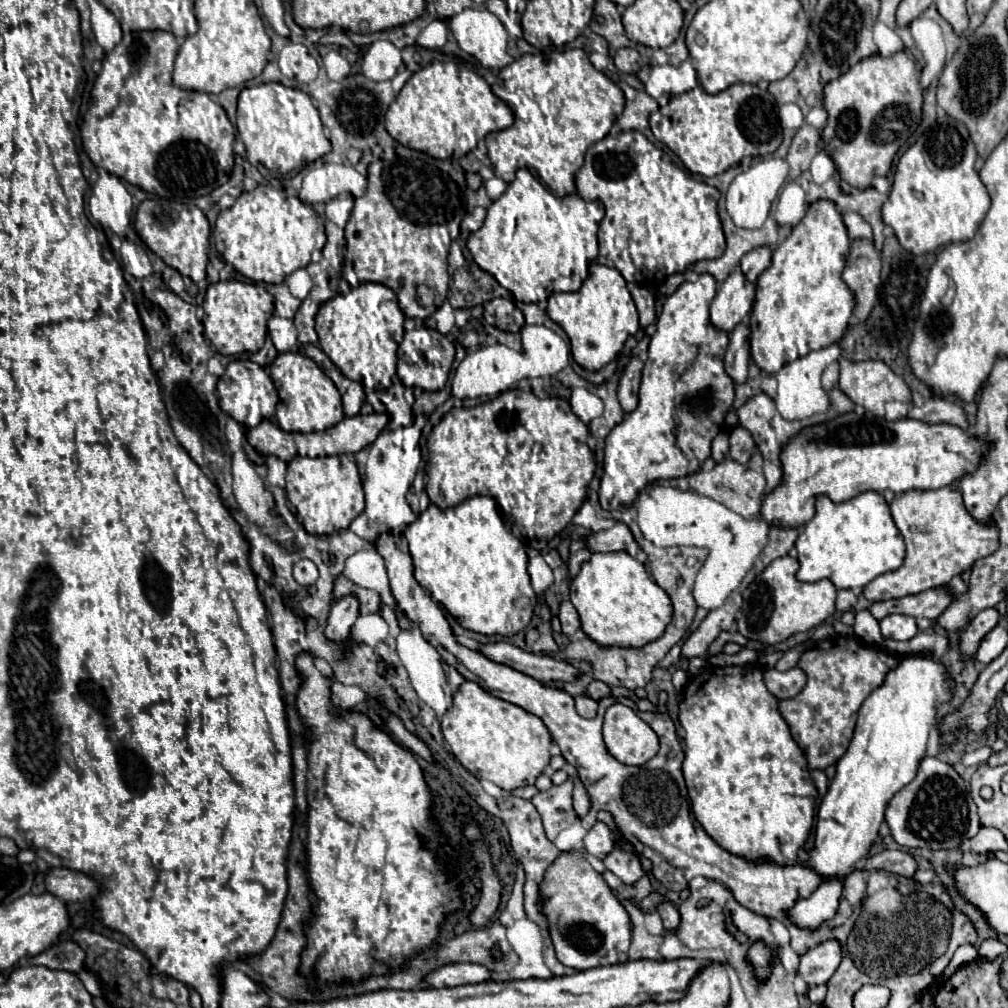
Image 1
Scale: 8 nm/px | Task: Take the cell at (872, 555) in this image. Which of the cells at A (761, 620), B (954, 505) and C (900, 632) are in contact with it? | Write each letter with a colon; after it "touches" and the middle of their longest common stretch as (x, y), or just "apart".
A: touches (813, 581)
B: touches (905, 550)
C: apart

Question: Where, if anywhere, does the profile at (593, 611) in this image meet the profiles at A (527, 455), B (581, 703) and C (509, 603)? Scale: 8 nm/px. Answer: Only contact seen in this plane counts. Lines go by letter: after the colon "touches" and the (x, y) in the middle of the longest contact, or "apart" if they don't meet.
A: apart
B: apart
C: apart

